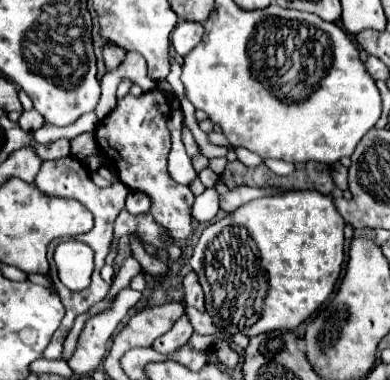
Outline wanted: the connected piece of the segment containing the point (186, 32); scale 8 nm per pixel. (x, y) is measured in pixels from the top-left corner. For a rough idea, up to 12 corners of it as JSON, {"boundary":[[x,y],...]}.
{"boundary":[[181,21],[171,33],[175,51],[185,57],[199,45],[201,23]]}

